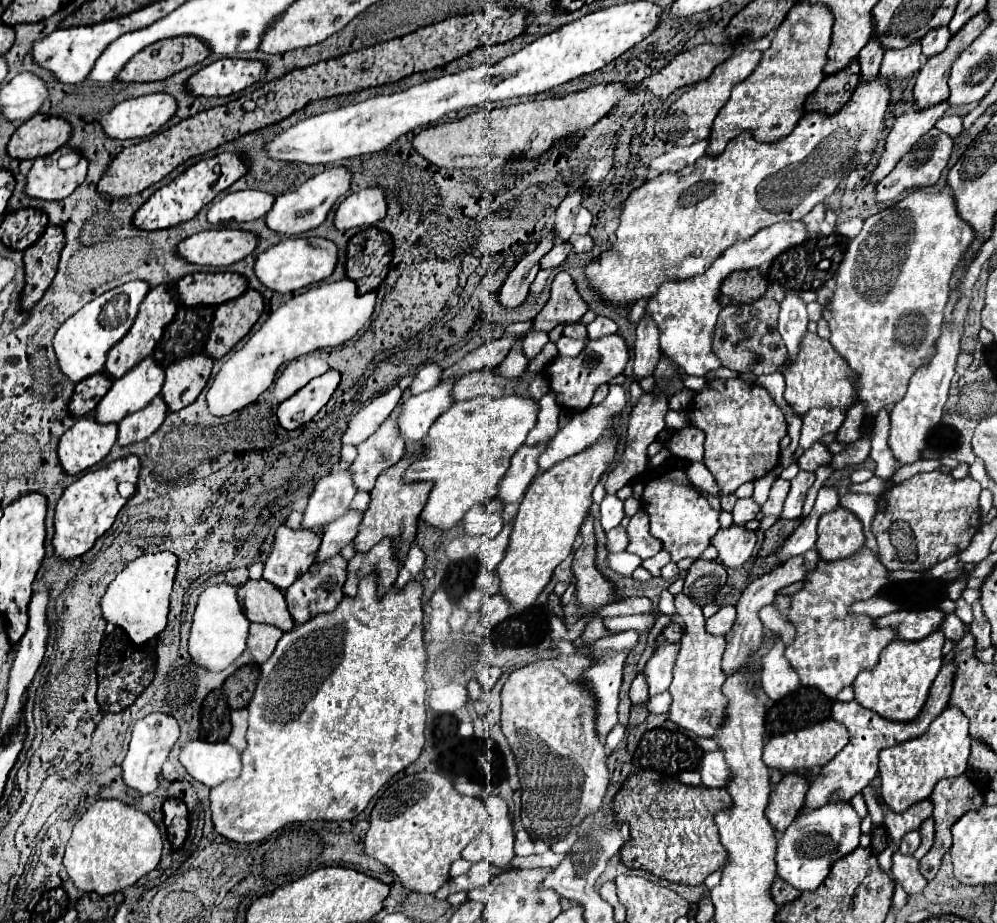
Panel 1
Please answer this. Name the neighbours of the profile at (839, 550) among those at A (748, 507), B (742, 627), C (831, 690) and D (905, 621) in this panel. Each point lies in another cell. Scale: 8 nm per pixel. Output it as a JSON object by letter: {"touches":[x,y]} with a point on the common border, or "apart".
{"A":"apart","B":{"touches":[818,552]},"C":{"touches":[843,557]},"D":"apart"}

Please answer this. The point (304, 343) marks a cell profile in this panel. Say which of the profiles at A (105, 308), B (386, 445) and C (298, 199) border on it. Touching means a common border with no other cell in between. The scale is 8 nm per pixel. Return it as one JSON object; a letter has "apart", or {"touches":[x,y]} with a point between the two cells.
{"A":"apart","B":"apart","C":"apart"}

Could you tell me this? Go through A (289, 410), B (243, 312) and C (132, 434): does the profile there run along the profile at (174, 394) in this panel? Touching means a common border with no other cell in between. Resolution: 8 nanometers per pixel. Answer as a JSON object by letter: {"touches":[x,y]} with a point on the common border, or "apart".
{"A":"apart","B":{"touches":[208,356]},"C":{"touches":[163,402]}}

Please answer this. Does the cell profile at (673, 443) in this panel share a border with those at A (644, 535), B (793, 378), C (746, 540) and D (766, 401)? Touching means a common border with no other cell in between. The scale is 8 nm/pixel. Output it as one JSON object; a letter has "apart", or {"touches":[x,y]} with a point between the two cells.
{"A":"apart","B":"apart","C":"apart","D":{"touches":[703,441]}}

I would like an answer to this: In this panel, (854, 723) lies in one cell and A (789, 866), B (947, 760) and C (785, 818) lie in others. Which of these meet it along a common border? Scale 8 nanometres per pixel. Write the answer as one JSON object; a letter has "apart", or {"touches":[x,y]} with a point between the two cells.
{"A":{"touches":[826,804]},"B":{"touches":[906,740]},"C":{"touches":[805,797]}}

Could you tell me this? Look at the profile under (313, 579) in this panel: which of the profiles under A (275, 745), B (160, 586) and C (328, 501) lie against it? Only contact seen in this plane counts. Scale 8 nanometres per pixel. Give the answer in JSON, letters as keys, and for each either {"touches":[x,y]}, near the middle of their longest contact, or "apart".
{"A":{"touches":[321,613]},"B":"apart","C":"apart"}

